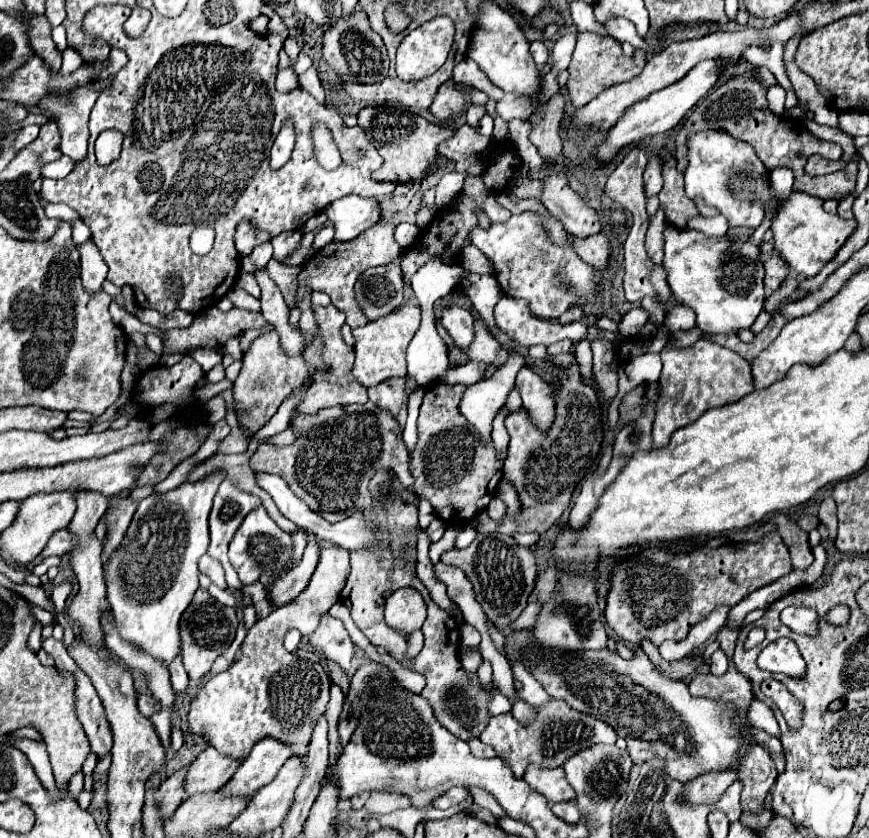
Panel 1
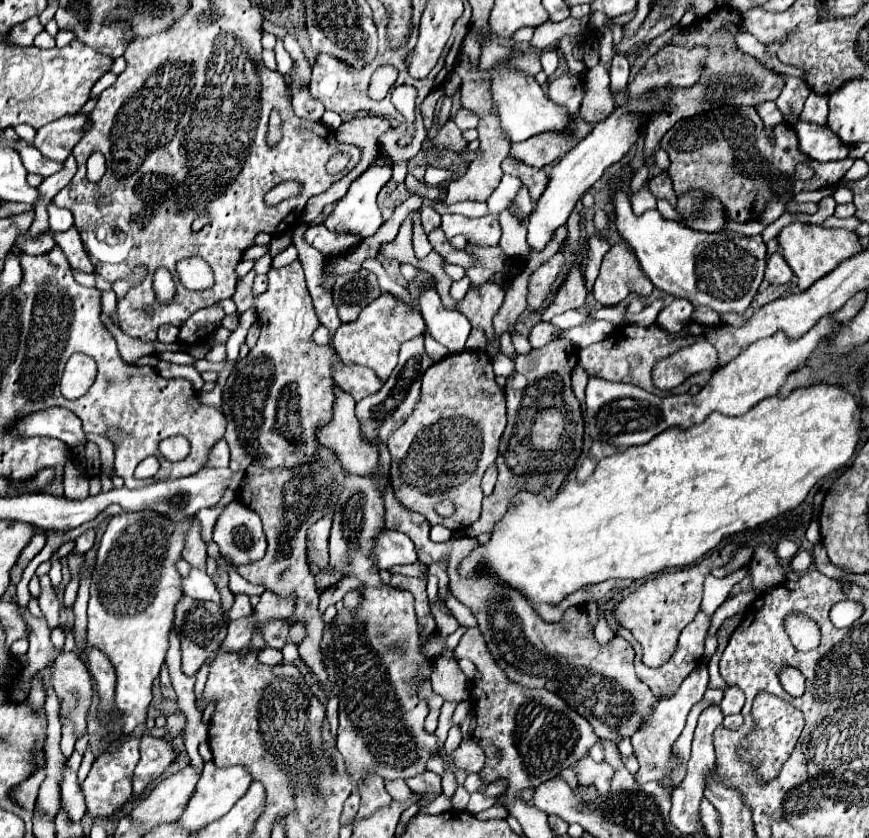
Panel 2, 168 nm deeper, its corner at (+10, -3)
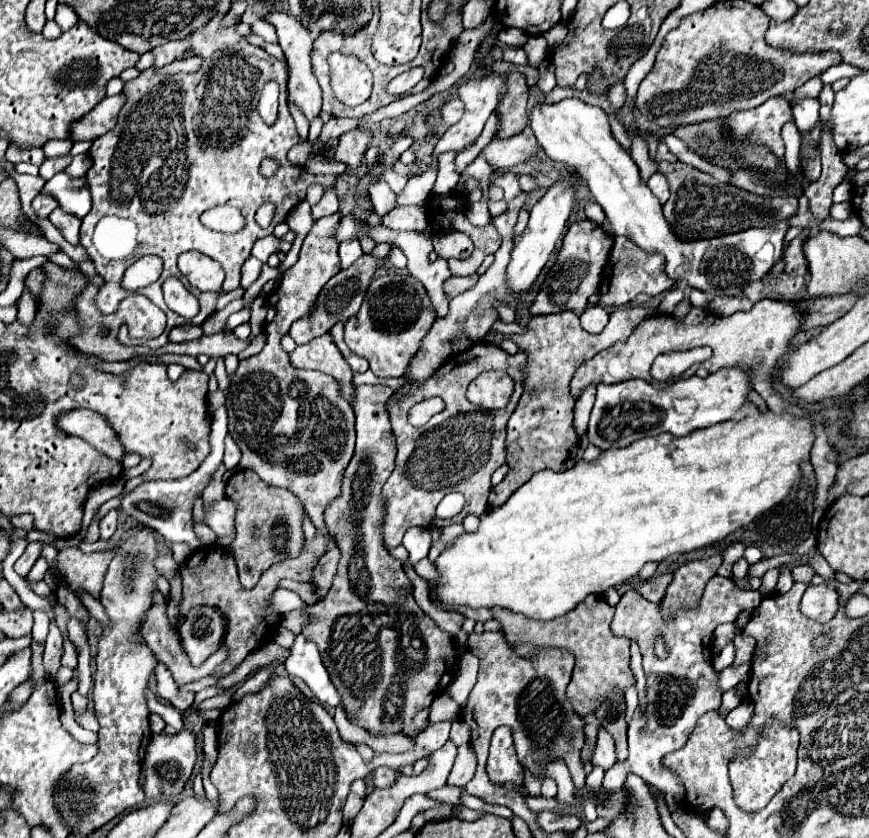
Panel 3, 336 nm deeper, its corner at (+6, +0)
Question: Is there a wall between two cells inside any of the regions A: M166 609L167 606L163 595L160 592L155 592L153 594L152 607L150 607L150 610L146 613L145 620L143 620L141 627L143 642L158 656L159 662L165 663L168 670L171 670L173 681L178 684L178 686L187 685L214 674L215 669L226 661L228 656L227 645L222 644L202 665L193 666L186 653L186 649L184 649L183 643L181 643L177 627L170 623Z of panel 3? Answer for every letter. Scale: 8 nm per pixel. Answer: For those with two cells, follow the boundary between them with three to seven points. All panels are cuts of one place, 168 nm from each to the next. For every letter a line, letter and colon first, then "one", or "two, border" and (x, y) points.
A: one

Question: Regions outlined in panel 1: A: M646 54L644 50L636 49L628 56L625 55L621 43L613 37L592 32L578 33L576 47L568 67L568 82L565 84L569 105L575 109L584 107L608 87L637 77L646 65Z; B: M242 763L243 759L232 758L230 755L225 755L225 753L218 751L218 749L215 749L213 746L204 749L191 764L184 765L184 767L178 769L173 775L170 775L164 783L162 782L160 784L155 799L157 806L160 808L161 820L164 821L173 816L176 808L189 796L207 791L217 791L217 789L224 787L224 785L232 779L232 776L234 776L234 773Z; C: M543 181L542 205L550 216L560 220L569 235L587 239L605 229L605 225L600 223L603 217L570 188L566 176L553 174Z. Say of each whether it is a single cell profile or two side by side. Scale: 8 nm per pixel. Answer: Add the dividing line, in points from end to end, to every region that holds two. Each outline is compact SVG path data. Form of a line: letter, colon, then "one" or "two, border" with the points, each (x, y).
A: one
B: two, border (190, 764), (187, 769), (185, 784), (186, 792), (189, 795)
C: one

